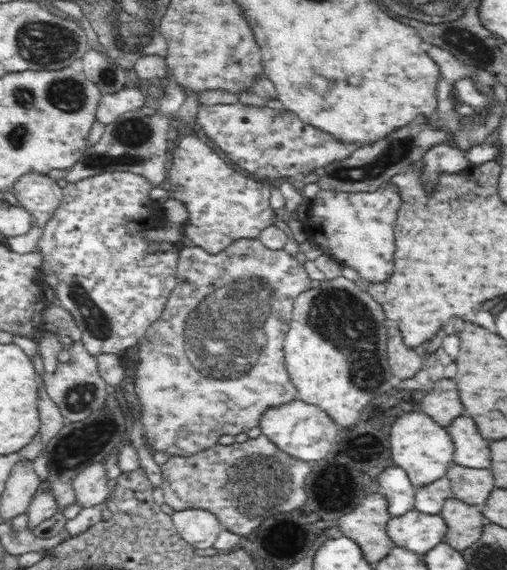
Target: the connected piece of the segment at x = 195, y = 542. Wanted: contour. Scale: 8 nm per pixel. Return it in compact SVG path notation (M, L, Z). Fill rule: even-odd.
M187 509L174 512L171 517L181 538L194 549L212 548L216 538L220 536L221 523L210 511Z

